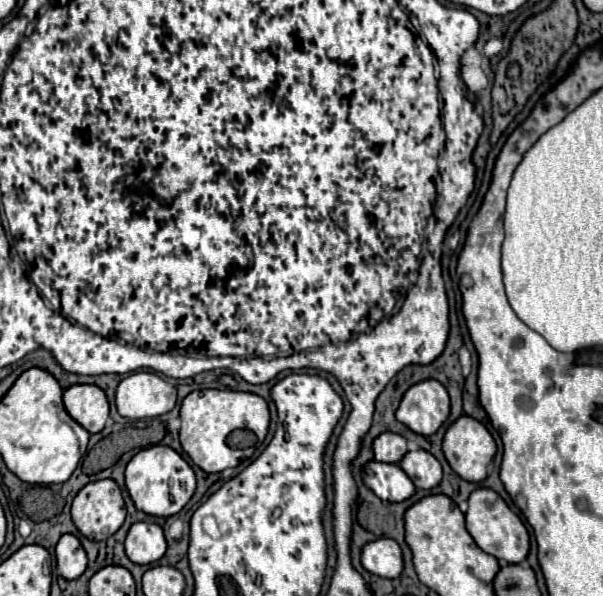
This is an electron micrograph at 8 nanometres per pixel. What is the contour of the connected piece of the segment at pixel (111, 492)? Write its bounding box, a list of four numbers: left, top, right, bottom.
[72,479,126,541]

